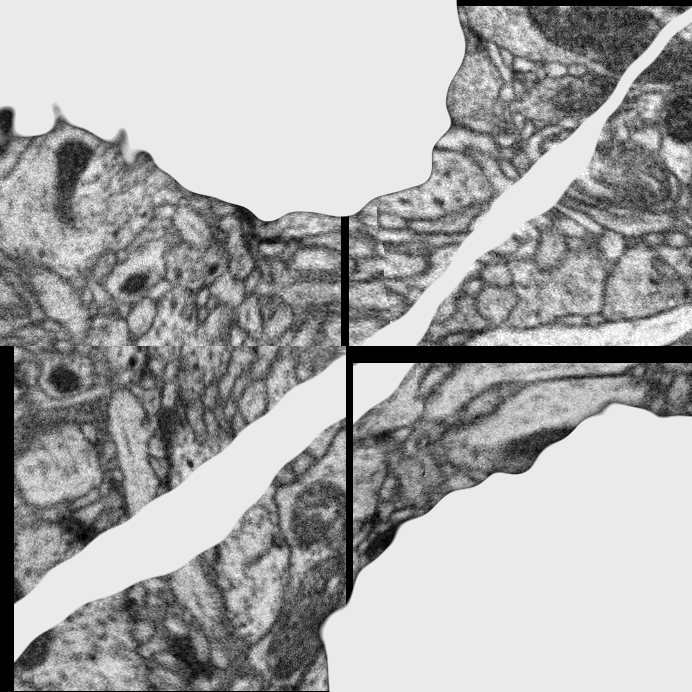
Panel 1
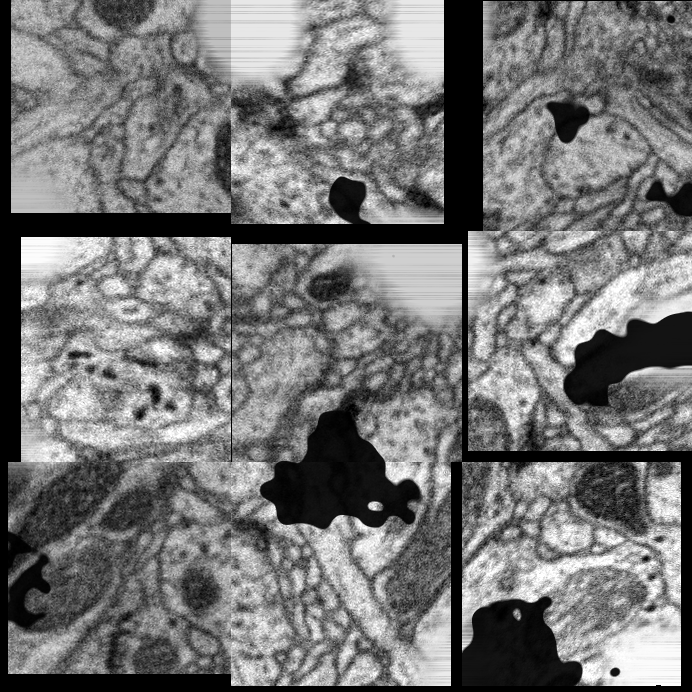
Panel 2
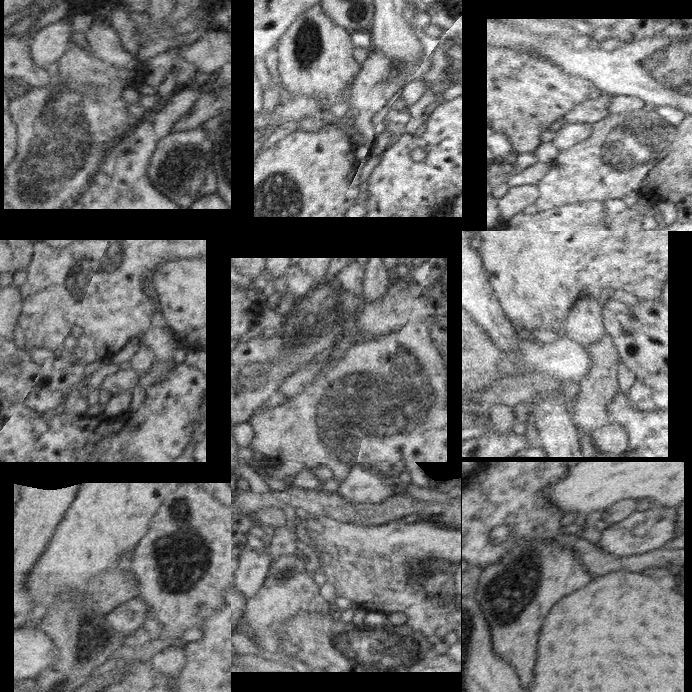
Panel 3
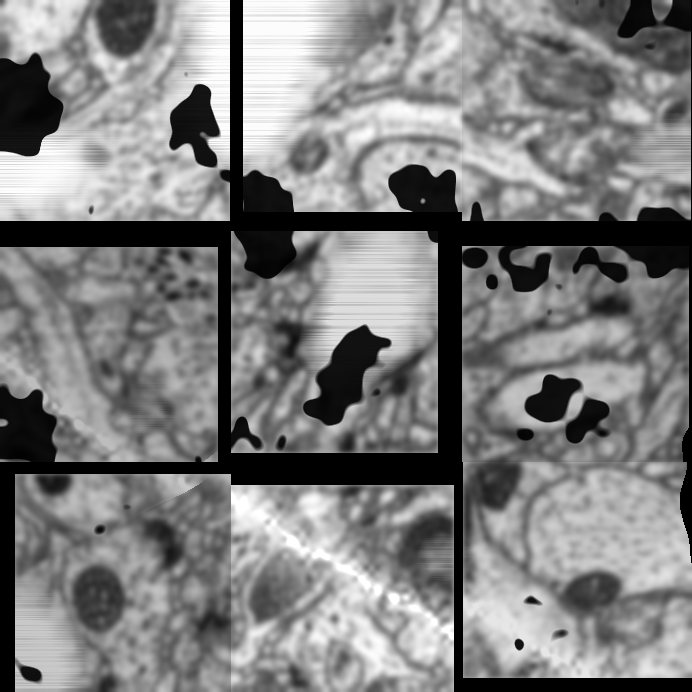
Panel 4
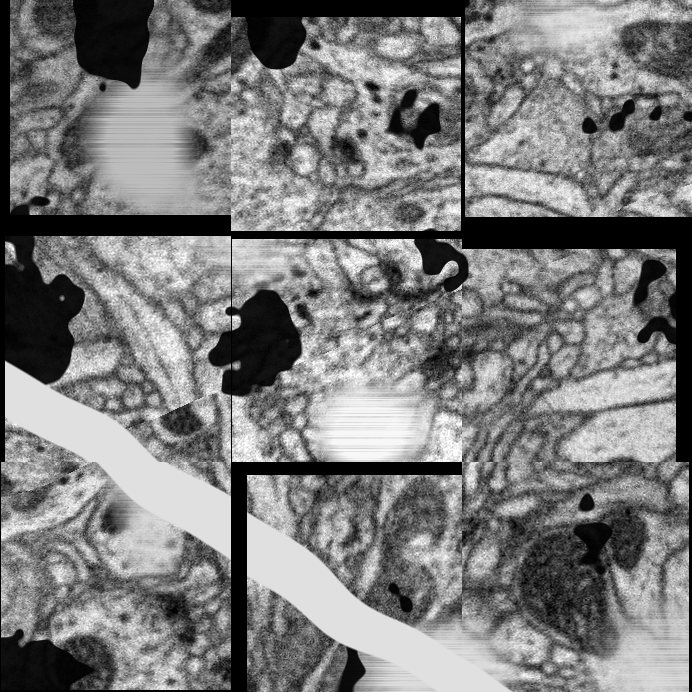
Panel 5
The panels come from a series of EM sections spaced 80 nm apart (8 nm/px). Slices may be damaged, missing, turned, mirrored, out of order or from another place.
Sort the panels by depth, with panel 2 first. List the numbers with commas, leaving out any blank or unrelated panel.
2, 1, 5, 4, 3

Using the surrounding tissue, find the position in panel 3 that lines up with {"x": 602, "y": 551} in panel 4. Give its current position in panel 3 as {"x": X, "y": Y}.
{"x": 609, "y": 684}

